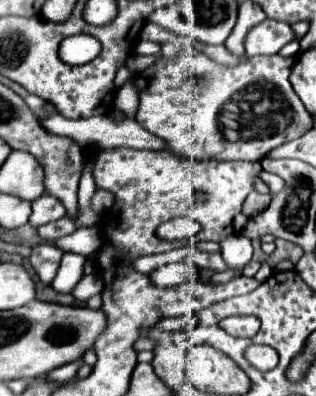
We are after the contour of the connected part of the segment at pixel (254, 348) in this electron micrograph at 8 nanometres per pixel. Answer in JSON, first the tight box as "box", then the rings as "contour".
{"box":[245,344,279,372],"contour":[[[251,344],[247,350],[245,350],[245,360],[261,370],[261,372],[269,372],[277,366],[279,358],[277,358],[277,352],[271,348],[271,346],[265,346],[265,344]]]}

